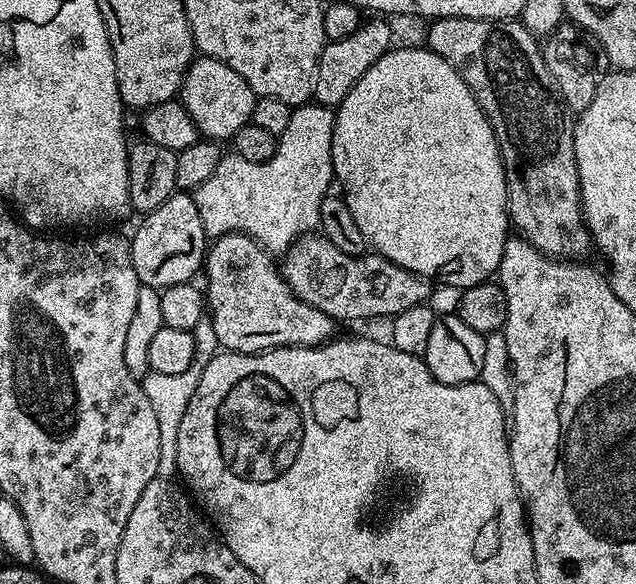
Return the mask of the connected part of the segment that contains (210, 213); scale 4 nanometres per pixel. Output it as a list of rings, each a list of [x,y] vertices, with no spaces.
[[[317,102],[297,105],[290,113],[288,130],[278,137],[276,154],[268,162],[257,164],[237,154],[223,155],[212,178],[192,192],[207,237],[242,232],[271,253],[285,254],[301,236],[313,233],[320,225],[320,202],[334,180],[334,114],[335,109]]]

